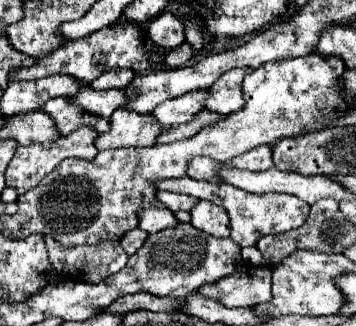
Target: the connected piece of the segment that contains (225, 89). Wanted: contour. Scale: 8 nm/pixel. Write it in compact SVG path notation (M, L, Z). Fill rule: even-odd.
M235 68L219 76L219 80L209 88L211 96L207 98L205 108L213 110L221 116L229 116L231 112L239 110L243 106L243 92L241 92L241 82L249 68Z

